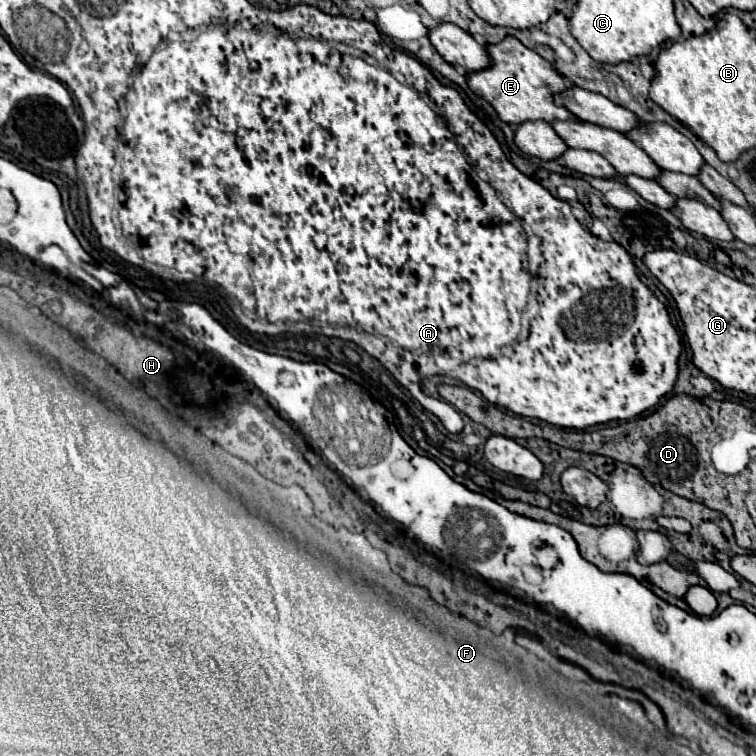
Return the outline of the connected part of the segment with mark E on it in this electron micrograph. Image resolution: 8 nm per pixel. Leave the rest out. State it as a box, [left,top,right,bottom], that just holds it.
[468,37,580,125]

